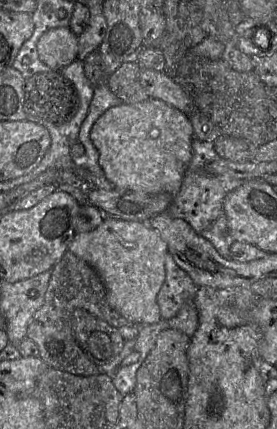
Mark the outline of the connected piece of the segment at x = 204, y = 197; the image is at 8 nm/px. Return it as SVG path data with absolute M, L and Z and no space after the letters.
M193 140L192 158L182 186L165 212L172 217L185 220L198 235L207 239L223 258L231 259L230 247L234 239L230 234L223 203L226 195L245 181L224 175L210 176L205 174L204 166L218 157L214 142Z

